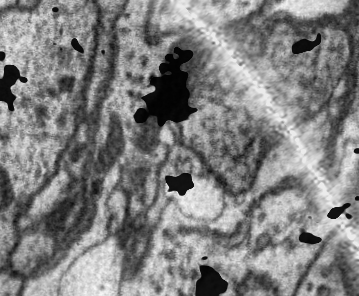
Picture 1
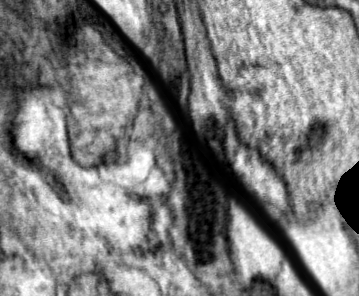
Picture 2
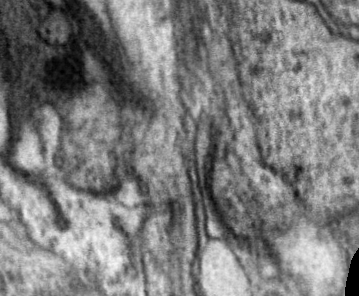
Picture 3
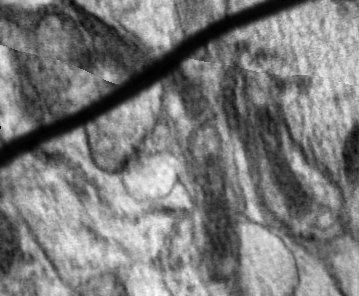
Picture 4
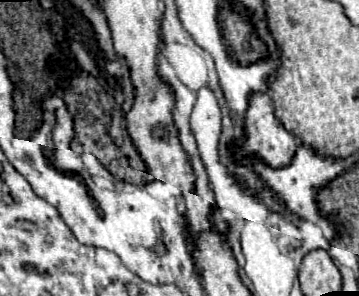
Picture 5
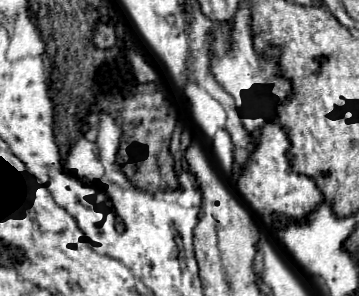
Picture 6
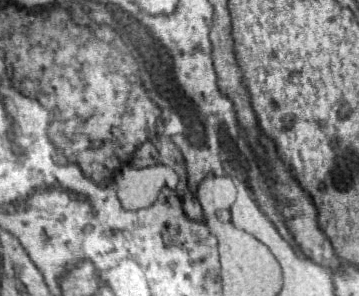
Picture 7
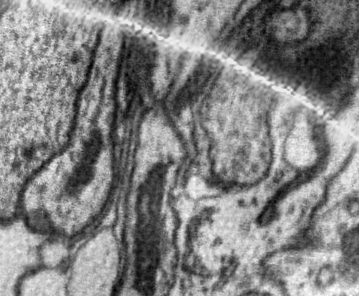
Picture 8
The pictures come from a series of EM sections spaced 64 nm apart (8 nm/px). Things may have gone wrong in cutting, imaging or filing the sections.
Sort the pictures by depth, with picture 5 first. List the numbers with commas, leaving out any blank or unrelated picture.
5, 6, 3, 8, 2, 4, 1, 7

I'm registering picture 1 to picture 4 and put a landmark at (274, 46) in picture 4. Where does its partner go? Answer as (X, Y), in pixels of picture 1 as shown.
(33, 85)

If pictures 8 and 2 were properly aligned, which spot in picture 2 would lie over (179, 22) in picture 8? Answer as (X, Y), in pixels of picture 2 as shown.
(142, 8)

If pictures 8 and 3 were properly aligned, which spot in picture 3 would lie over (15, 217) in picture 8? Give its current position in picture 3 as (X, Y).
(307, 233)

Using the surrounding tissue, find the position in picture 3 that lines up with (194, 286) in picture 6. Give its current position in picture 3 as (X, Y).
(138, 283)

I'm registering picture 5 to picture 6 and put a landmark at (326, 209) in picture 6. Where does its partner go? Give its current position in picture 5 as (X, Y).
(309, 167)

